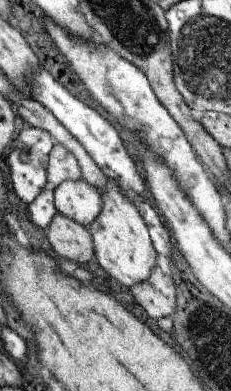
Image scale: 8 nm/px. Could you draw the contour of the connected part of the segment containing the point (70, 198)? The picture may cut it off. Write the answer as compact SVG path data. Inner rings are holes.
M68 180L54 189L57 212L88 228L102 212L101 192L87 181Z

